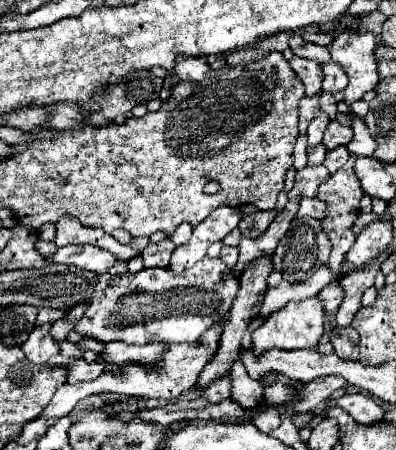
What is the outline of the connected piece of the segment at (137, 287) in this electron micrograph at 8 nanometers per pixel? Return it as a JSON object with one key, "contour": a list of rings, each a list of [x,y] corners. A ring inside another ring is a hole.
{"contour":[[[204,258],[194,268],[184,270],[180,276],[170,274],[168,270],[158,268],[158,272],[150,268],[142,268],[136,274],[98,274],[94,284],[94,296],[84,312],[84,316],[76,322],[74,330],[82,336],[92,336],[100,342],[122,340],[126,344],[146,344],[146,342],[196,342],[212,324],[220,322],[232,306],[232,300],[238,292],[238,280],[232,276],[232,270],[220,258]]]}

